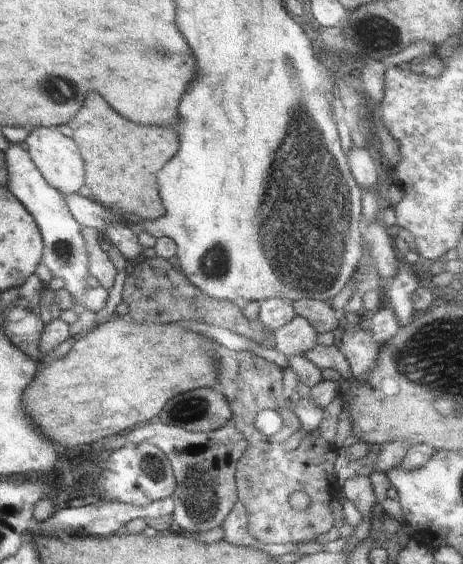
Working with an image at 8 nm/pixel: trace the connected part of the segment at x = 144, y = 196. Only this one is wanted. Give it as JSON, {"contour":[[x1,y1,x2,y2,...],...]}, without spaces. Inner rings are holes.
{"contour":[[88,94,74,120,74,143,80,148,86,186,90,196,120,217,132,214,140,220,154,220,164,214,156,190,156,172,178,152,178,136,172,128,144,128,118,116,104,98]]}

